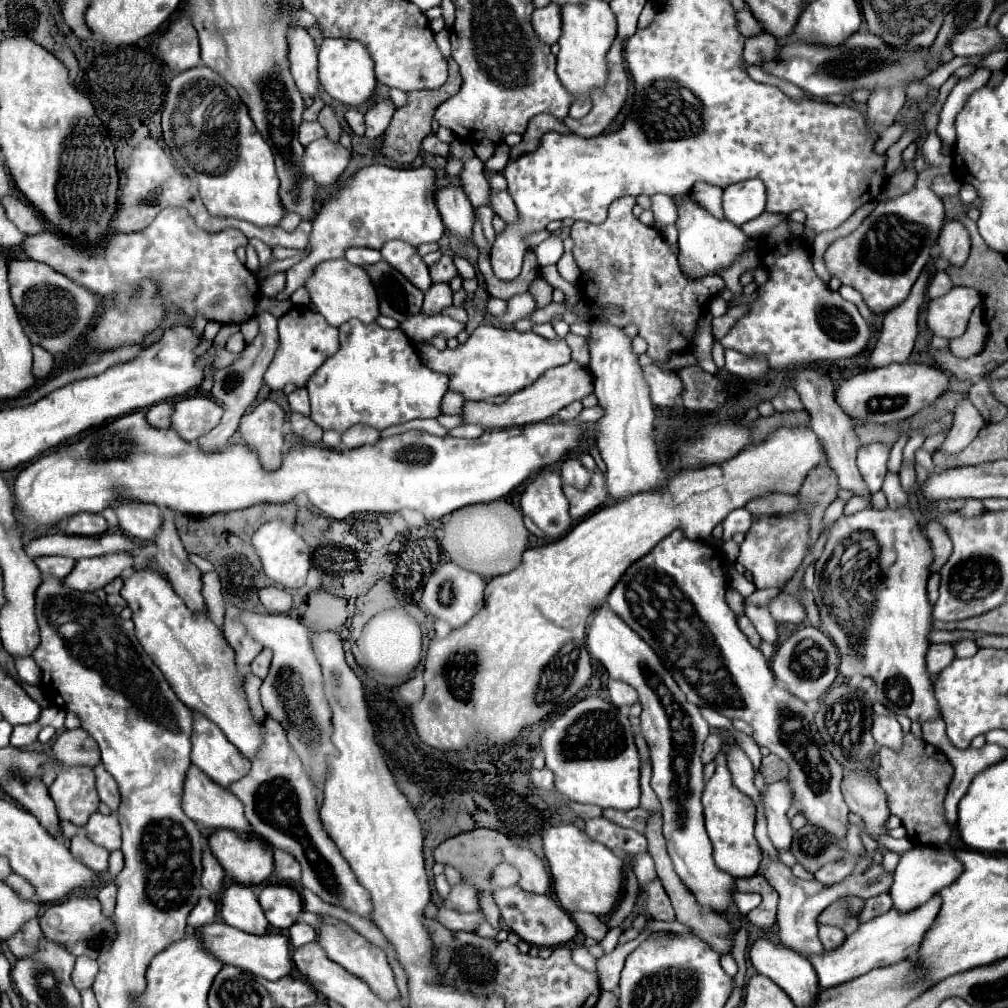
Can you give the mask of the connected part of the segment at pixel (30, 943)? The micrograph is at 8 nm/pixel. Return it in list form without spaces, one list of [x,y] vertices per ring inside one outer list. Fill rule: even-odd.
[[[34,918],[34,920],[26,922],[26,926],[22,926],[18,930],[18,934],[10,936],[10,940],[6,944],[16,958],[22,958],[22,956],[28,956],[30,952],[36,950],[36,944],[38,944],[40,936],[42,936],[40,924],[38,924],[38,918]]]

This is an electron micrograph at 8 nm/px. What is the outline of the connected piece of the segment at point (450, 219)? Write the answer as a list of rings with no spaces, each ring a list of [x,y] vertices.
[[[456,182],[444,184],[436,194],[436,202],[450,234],[460,240],[472,240],[474,206],[466,198],[460,184]]]

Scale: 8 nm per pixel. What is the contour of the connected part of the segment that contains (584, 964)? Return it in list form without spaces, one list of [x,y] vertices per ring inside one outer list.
[[[582,946],[582,948],[574,948],[572,950],[572,962],[584,970],[596,970],[596,958],[588,954],[588,950]]]

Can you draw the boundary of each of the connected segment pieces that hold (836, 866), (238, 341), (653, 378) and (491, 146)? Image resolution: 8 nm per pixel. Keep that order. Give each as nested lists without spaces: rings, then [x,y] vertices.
[[[848,854],[842,862],[832,862],[832,864],[822,866],[822,868],[814,874],[814,878],[816,878],[818,882],[826,884],[826,886],[832,886],[832,884],[836,884],[836,882],[842,882],[846,876],[850,876],[850,872],[854,870],[854,862],[856,862],[856,858],[854,858],[852,854]]]
[[[239,331],[228,339],[225,349],[232,353],[240,353],[245,347],[243,334]]]
[[[646,366],[644,378],[650,384],[652,402],[656,406],[674,406],[684,392],[684,384],[676,372],[664,372],[658,366]]]
[[[478,140],[478,144],[474,144],[474,152],[476,152],[476,156],[482,160],[482,162],[486,162],[492,154],[494,154],[494,150],[496,150],[496,142],[490,142],[490,140]]]

